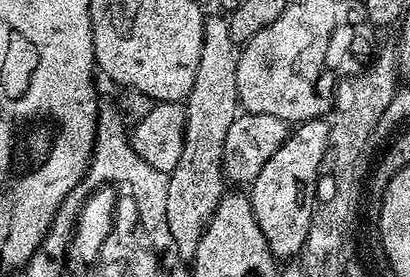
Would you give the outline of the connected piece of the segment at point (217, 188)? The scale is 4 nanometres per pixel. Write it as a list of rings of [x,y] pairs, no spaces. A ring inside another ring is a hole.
[[[208,18],[204,22],[201,65],[197,65],[197,77],[193,81],[193,89],[185,100],[187,124],[181,161],[177,161],[177,165],[167,176],[169,197],[166,198],[166,216],[169,236],[172,237],[171,247],[183,261],[194,259],[207,223],[225,194],[223,150],[225,133],[229,133],[229,125],[233,125],[239,107],[237,93],[239,52],[240,48],[229,33],[226,18]]]

